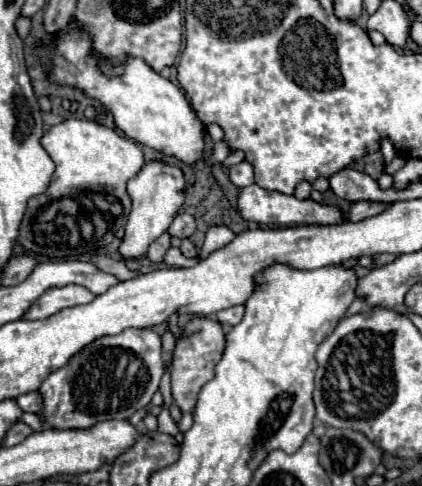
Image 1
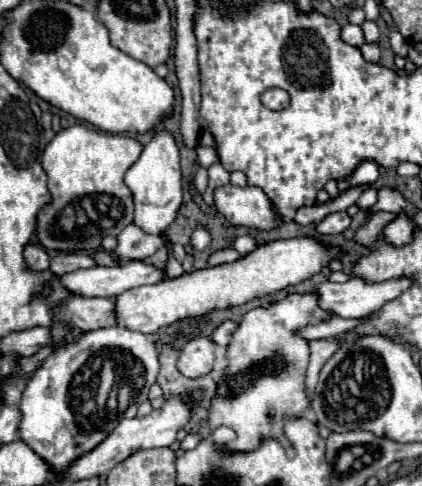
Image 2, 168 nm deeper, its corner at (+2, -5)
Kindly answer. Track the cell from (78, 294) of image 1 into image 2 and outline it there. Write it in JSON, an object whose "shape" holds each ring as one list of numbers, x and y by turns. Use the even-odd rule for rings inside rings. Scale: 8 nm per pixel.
{"shape":[[72,297,56,309,56,319,66,321,80,331,92,331,100,327,116,325,114,315,114,297]]}

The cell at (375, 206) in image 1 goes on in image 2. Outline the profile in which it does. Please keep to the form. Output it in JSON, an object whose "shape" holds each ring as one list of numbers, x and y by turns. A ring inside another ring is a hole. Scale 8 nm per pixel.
{"shape":[[330,213,328,217,324,217,320,223,316,223,316,231,320,235,334,235,334,233,342,233,350,227,350,217,348,213]]}

